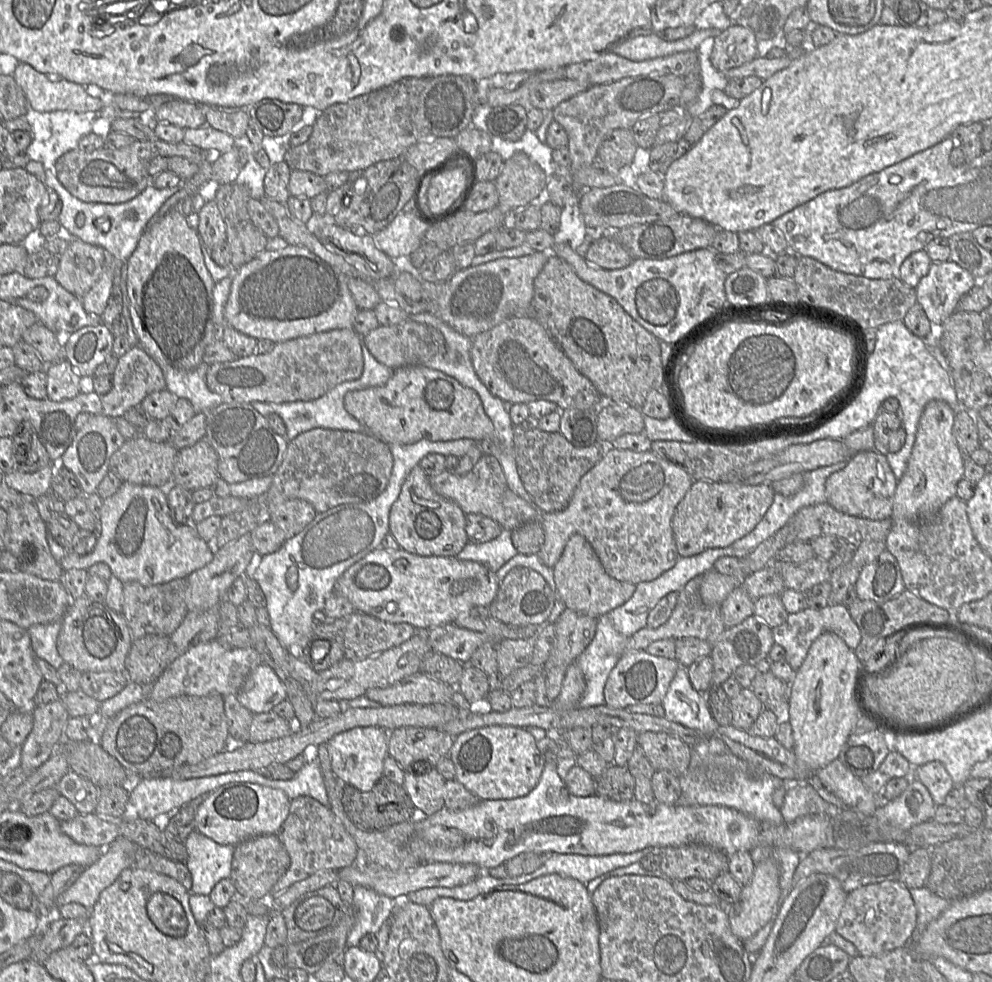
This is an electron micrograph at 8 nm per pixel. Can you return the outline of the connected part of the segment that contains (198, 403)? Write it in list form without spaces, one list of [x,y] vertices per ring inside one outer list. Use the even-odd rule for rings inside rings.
[[[201,362],[192,370],[181,370],[172,366],[162,367],[166,389],[179,398],[187,399],[195,413],[208,412],[220,405],[222,398],[212,392],[206,383],[209,364]]]

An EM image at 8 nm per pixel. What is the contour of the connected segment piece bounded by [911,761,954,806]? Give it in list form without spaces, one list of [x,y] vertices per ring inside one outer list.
[[[939,761],[914,767],[911,779],[917,779],[925,785],[936,806],[944,805],[947,794],[954,788],[950,774]]]

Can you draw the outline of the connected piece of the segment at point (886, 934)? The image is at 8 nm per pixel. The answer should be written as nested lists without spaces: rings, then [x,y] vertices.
[[[899,881],[861,886],[847,894],[835,932],[850,941],[861,956],[873,956],[908,945],[917,923],[910,890]]]

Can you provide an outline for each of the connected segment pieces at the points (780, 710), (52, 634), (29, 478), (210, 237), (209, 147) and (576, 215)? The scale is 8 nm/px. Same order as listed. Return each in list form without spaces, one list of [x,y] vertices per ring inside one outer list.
[[[766,672],[755,677],[750,690],[762,702],[764,710],[770,710],[778,717],[780,724],[789,721],[791,687],[771,672]]]
[[[56,621],[47,624],[35,624],[27,629],[35,657],[47,661],[56,670],[64,663],[56,647],[60,628],[61,621]]]
[[[52,463],[33,473],[13,471],[5,474],[4,483],[22,495],[37,498],[50,491],[55,467]]]
[[[206,202],[198,212],[198,234],[203,244],[211,249],[226,241],[226,225],[216,202]]]
[[[210,125],[184,130],[183,142],[195,145],[208,153],[222,154],[234,146],[234,138],[229,134],[214,129]]]
[[[573,196],[562,208],[560,227],[554,234],[555,243],[566,243],[575,250],[588,234],[581,211],[579,196]]]

